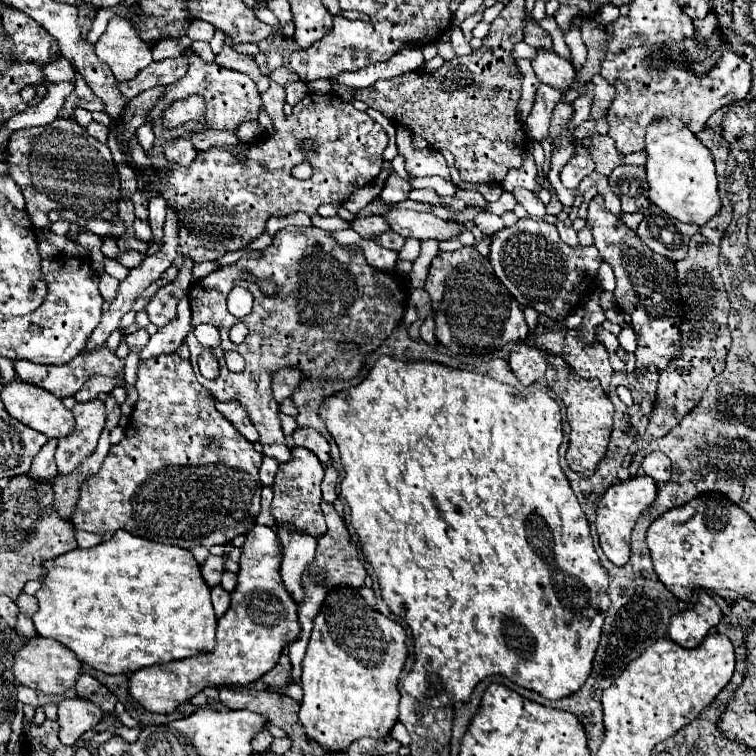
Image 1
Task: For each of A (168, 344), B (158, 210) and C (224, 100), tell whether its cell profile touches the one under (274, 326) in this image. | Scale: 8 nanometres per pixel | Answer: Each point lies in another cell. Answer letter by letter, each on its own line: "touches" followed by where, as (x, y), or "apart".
A: touches (190, 317)
B: apart
C: apart

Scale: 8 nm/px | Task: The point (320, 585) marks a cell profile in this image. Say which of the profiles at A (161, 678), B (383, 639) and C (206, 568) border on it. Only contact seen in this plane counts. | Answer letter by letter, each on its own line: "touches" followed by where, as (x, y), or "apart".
A: touches (300, 628)
B: touches (313, 622)
C: apart

